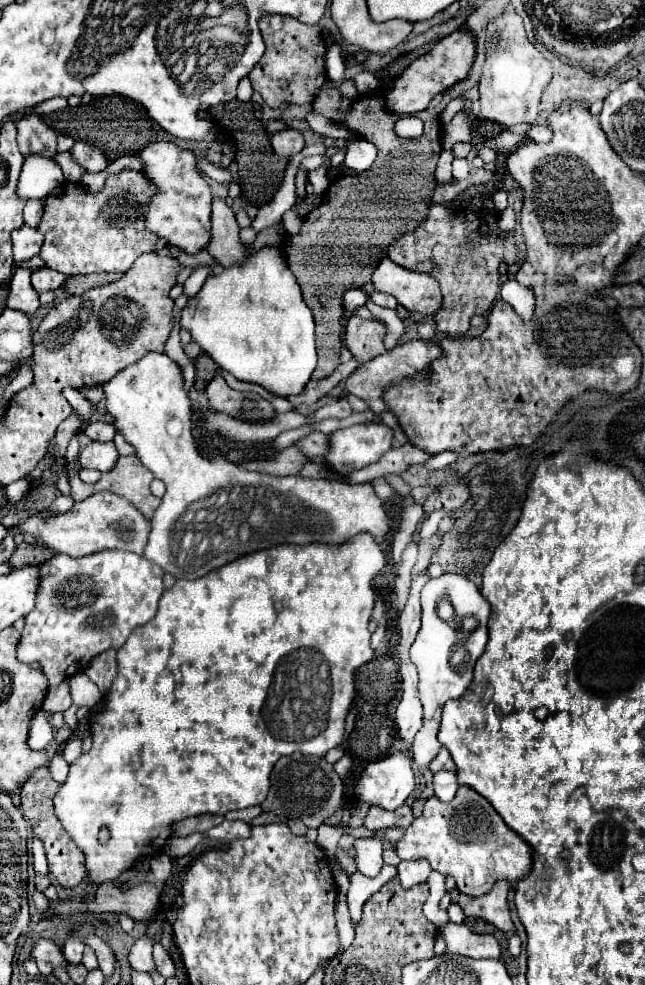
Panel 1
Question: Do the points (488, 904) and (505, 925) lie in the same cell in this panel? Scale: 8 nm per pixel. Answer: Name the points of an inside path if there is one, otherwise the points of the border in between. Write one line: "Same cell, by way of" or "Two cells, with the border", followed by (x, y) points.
Same cell, by way of (493, 915)

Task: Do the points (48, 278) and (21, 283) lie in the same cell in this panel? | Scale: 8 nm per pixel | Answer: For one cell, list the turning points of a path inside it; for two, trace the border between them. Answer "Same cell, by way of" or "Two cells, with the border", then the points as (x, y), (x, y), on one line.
Two cells, with the border (32, 270), (31, 283), (33, 284), (35, 291), (37, 293), (40, 293)

